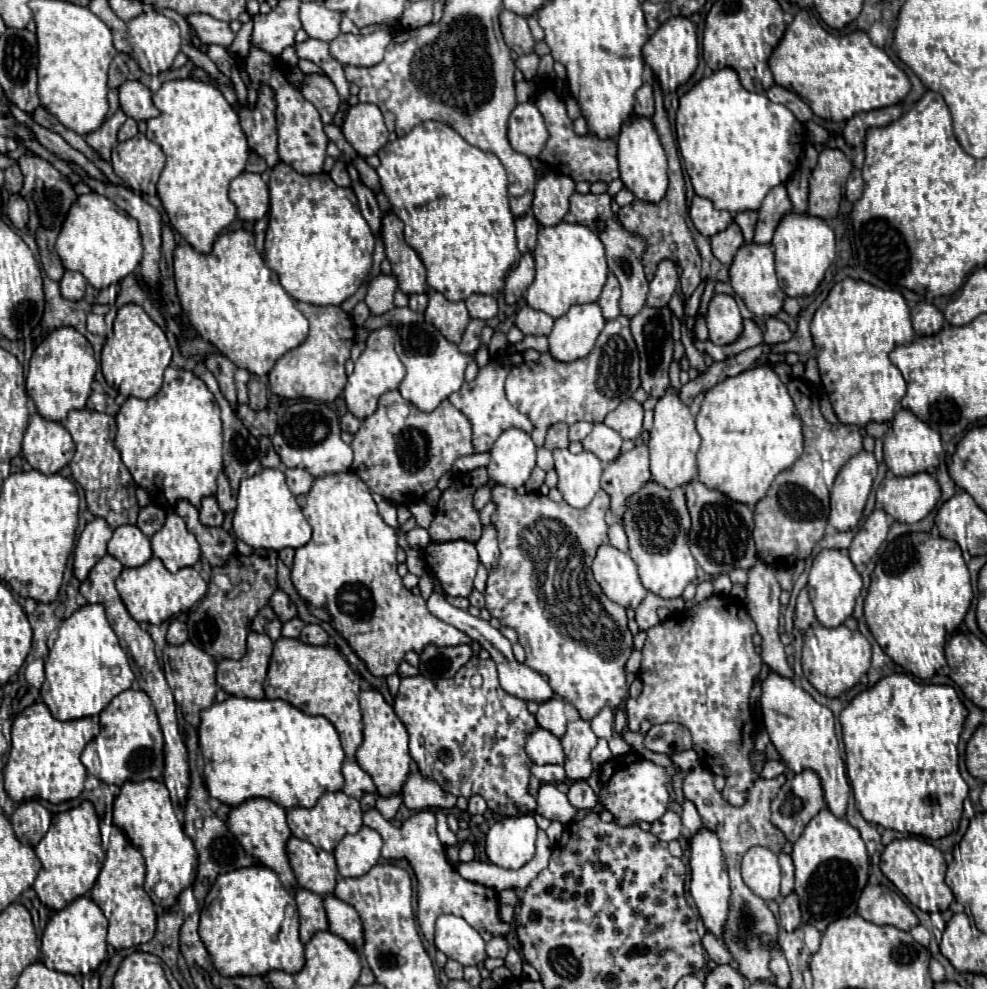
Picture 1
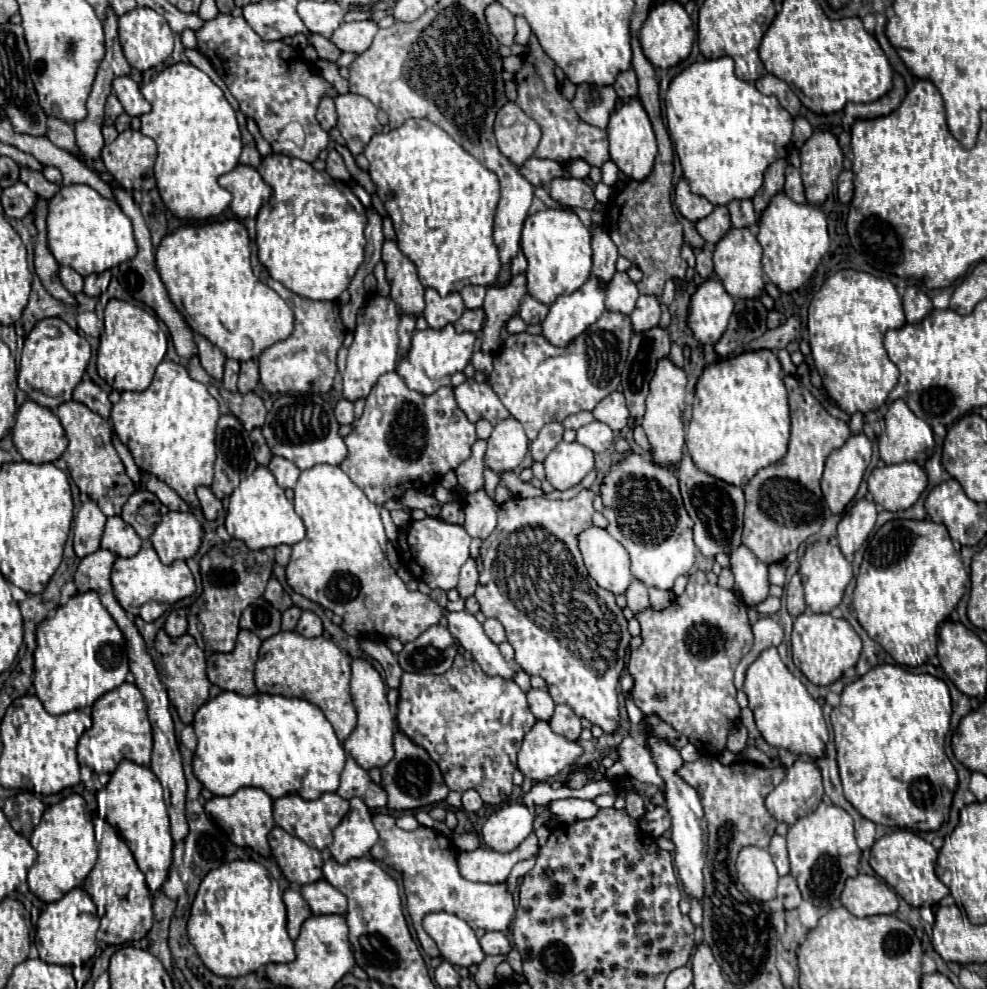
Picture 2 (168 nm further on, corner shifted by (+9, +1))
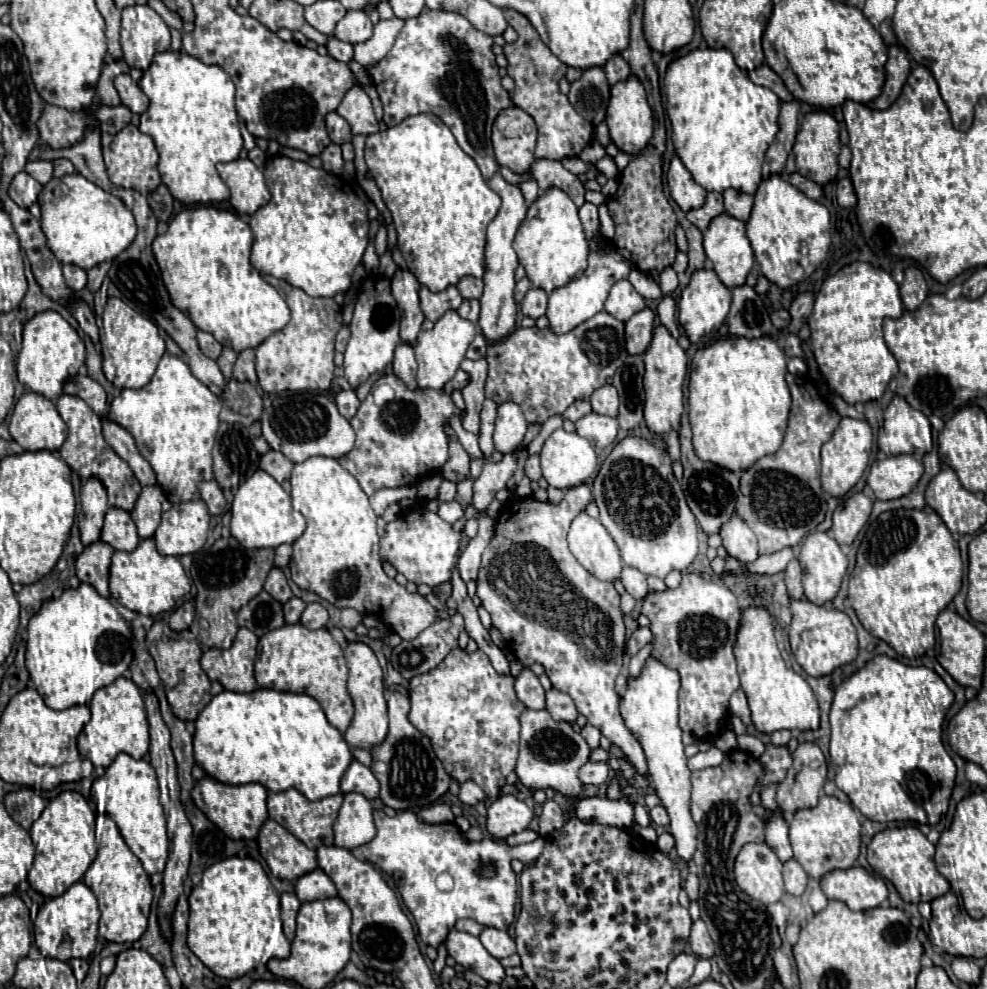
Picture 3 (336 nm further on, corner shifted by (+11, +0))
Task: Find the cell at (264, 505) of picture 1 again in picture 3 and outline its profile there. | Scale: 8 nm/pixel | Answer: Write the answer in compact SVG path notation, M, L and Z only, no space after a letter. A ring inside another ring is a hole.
M258 469L250 479L246 479L232 501L232 519L230 531L246 549L262 549L262 547L278 547L282 543L294 543L306 529L306 521L302 513L292 509L290 495L270 477L266 471Z

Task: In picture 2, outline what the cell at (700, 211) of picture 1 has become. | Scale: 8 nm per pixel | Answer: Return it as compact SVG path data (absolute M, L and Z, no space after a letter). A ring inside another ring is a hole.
M680 178L680 182L676 184L676 196L674 196L674 202L676 202L676 208L678 212L696 222L704 216L708 216L712 210L714 210L714 204L710 204L704 196L698 196L690 190L690 184L686 178Z

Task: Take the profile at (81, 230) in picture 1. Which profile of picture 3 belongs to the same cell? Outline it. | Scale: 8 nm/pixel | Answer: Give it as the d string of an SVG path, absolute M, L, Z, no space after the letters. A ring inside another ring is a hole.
M80 173L50 179L44 185L38 203L42 207L42 231L50 251L60 263L72 263L88 271L104 261L116 259L136 239L136 223L124 203Z

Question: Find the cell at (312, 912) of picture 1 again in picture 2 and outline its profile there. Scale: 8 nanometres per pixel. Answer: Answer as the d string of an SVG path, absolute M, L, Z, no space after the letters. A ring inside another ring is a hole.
M288 888L284 892L284 904L286 904L286 914L288 914L288 934L294 940L300 932L302 922L308 916L312 916L312 912L310 912L310 906L306 904L306 900L302 898L302 894L292 888Z

